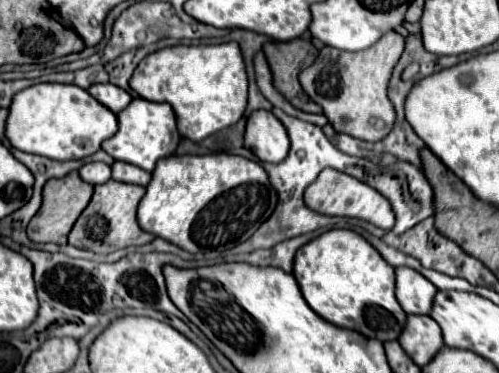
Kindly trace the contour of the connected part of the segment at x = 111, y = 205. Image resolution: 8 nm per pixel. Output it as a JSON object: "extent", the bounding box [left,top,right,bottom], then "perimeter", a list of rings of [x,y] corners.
{"extent":[69,179,155,255],"perimeter":[[[109,179],[109,183],[97,185],[89,207],[81,213],[73,231],[69,233],[69,245],[107,255],[117,249],[141,247],[145,243],[151,243],[155,239],[155,235],[145,233],[137,223],[137,205],[143,199],[143,195],[145,195],[145,187],[119,183],[113,179]]]}

